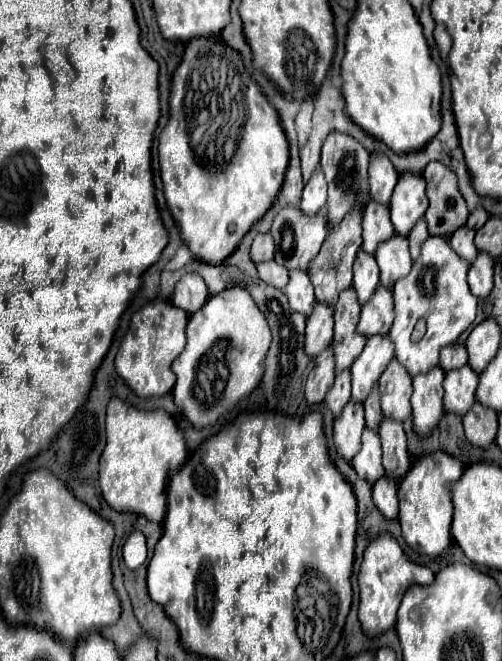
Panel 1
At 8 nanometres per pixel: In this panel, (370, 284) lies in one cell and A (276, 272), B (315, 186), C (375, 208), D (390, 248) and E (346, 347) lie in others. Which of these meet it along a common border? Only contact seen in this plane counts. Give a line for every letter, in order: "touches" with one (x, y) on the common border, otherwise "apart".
A: apart
B: apart
C: touches (367, 252)
D: touches (378, 269)
E: touches (357, 295)

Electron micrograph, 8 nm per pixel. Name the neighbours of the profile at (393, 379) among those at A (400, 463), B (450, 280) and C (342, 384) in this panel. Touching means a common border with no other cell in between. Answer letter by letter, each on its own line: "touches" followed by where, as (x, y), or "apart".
A: touches (393, 418)
B: touches (404, 367)
C: apart

